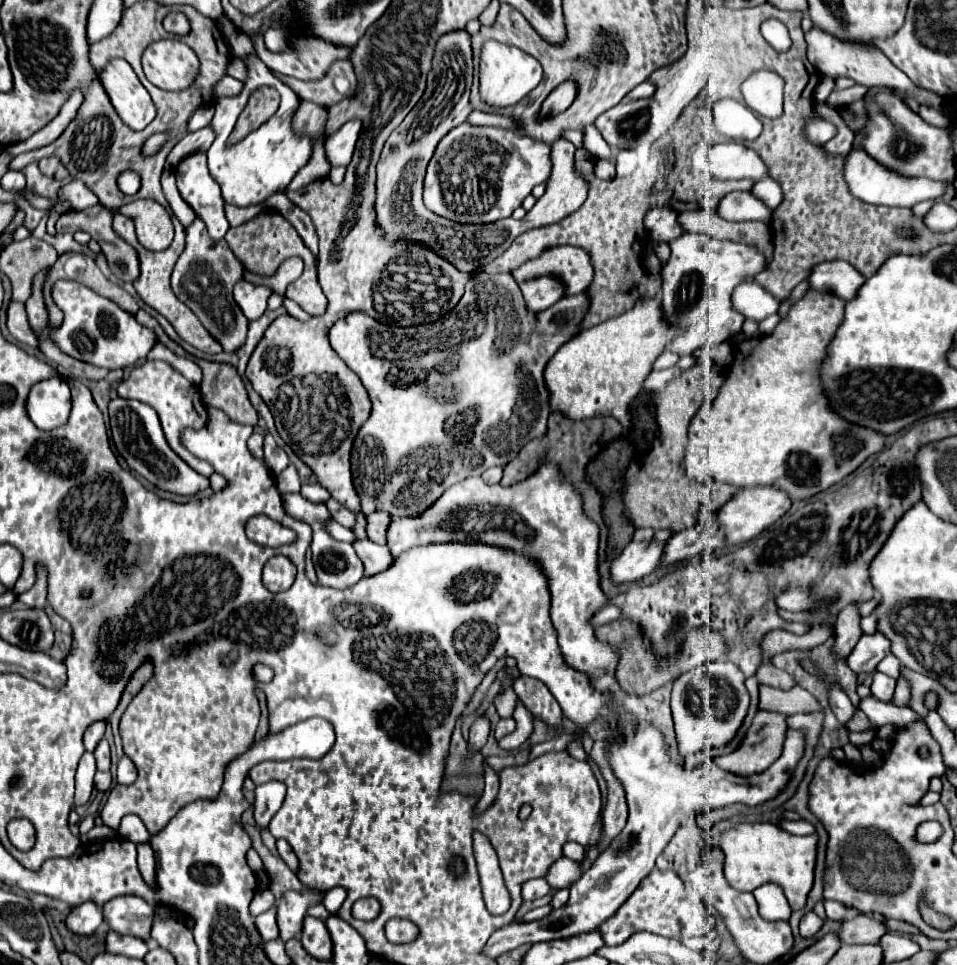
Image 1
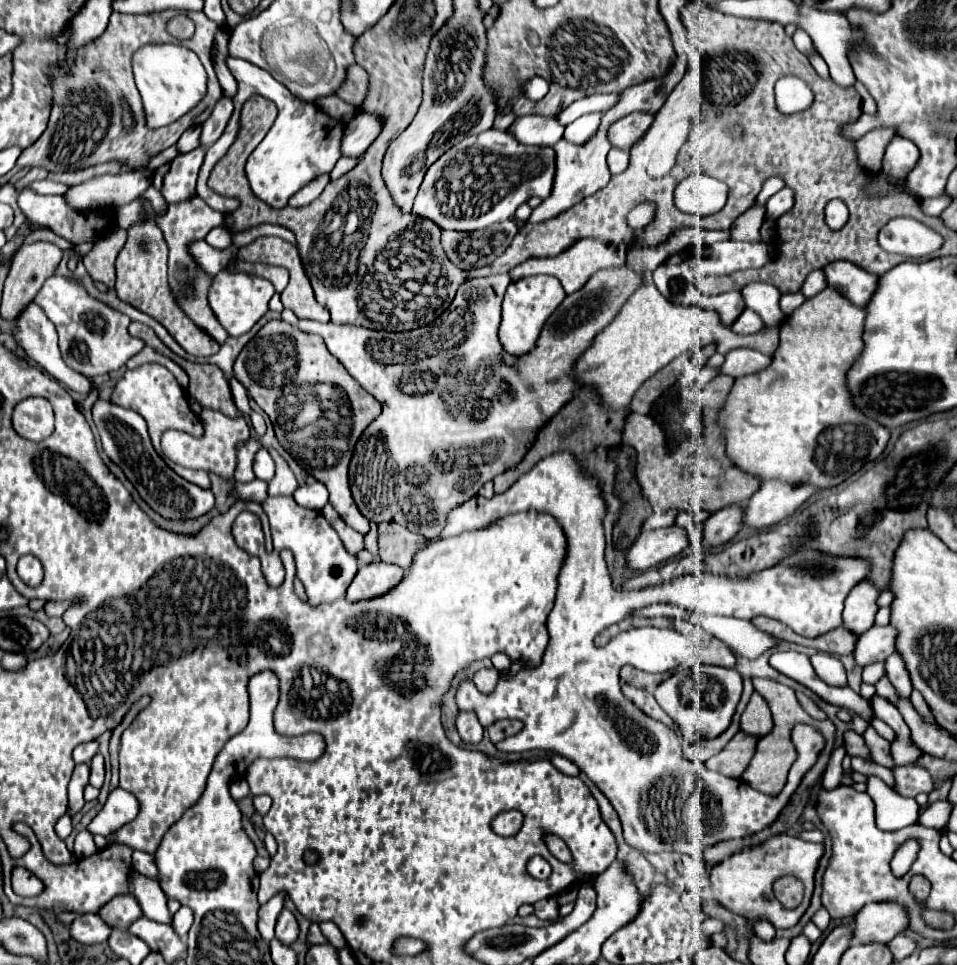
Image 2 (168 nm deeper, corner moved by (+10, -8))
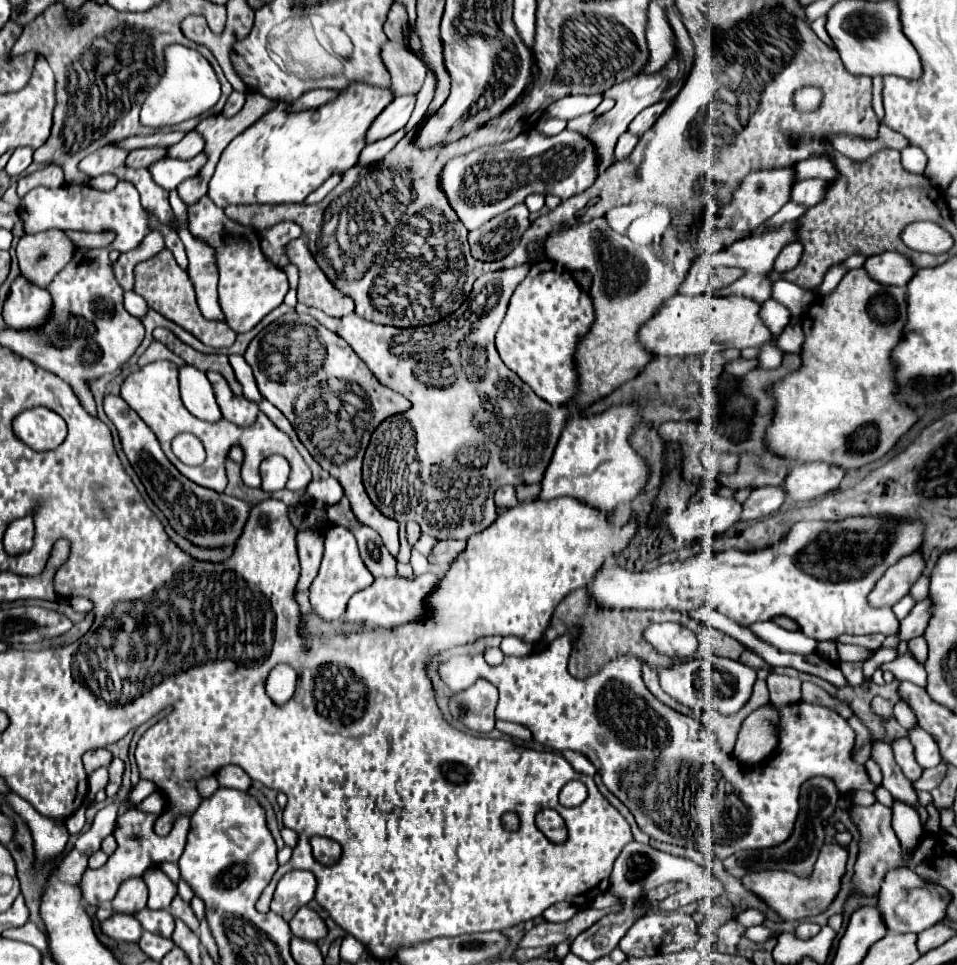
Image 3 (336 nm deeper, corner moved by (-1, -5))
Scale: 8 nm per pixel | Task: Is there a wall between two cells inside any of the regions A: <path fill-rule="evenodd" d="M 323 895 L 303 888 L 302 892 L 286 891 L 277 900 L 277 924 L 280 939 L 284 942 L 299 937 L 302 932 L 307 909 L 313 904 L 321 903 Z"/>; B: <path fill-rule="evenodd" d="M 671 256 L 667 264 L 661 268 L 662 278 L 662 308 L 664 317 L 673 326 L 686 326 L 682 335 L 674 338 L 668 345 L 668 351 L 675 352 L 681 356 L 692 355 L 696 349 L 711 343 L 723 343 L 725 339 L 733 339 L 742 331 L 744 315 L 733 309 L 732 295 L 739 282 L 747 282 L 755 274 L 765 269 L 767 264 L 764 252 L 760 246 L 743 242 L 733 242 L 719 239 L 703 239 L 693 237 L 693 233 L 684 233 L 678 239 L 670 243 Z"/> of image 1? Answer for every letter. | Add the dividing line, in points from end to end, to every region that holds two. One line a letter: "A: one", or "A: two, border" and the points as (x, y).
A: one
B: one

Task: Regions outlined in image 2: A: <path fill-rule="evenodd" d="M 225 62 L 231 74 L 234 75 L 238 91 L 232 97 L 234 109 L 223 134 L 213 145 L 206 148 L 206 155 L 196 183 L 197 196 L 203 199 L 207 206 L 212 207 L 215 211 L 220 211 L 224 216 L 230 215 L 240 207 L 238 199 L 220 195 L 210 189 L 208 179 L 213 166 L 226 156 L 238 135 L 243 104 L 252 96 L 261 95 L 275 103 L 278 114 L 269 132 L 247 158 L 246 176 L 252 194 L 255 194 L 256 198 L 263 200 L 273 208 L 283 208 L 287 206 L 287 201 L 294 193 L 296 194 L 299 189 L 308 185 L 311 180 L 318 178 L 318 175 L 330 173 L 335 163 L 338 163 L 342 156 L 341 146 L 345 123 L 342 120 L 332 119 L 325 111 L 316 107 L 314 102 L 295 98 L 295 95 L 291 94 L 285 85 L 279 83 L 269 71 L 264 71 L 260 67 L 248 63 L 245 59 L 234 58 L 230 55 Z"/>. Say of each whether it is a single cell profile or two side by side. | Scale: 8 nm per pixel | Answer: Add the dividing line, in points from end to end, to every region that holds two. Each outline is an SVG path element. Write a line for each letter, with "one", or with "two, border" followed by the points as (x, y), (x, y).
A: one

